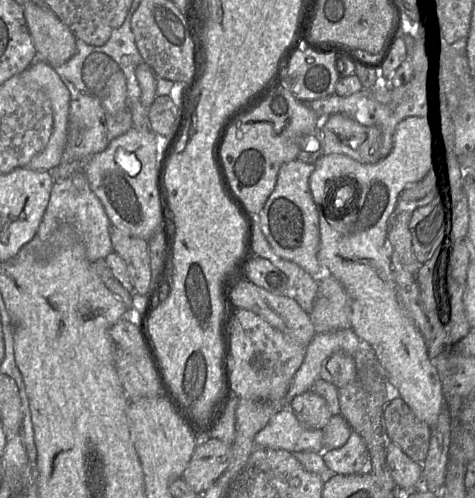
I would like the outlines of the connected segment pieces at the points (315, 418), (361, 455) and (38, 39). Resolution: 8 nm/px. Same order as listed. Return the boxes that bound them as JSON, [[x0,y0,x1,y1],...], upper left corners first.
[[290,391,332,429],[322,429,372,475],[22,2,76,66]]

